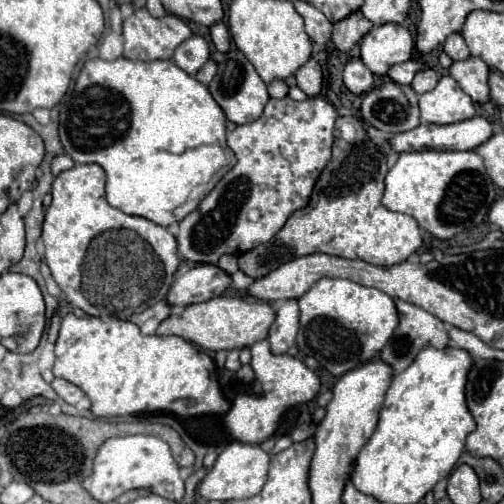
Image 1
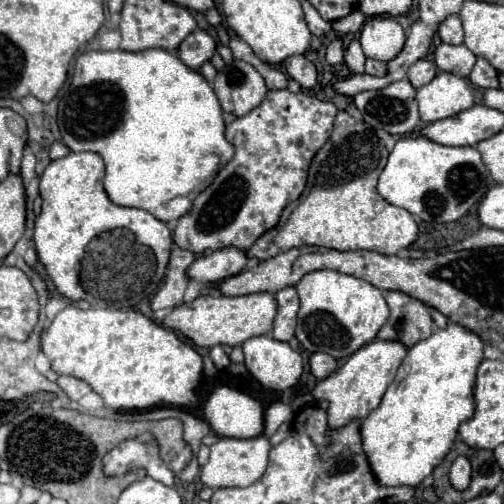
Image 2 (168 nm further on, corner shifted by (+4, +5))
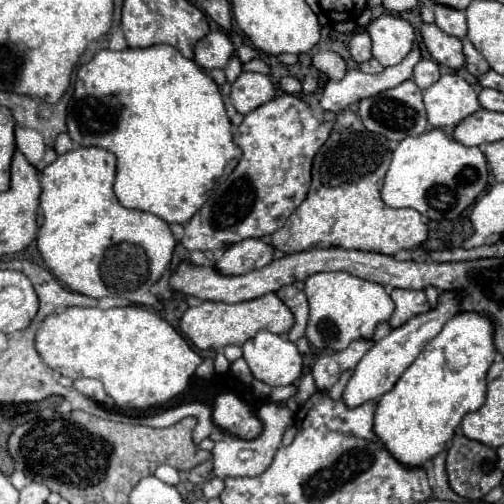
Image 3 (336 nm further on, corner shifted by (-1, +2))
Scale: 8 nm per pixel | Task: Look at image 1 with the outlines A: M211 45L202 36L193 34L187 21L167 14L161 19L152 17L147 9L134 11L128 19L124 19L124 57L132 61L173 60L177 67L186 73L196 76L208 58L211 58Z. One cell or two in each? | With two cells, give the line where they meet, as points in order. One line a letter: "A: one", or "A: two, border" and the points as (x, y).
A: two, border (193, 34), (173, 51), (171, 59)

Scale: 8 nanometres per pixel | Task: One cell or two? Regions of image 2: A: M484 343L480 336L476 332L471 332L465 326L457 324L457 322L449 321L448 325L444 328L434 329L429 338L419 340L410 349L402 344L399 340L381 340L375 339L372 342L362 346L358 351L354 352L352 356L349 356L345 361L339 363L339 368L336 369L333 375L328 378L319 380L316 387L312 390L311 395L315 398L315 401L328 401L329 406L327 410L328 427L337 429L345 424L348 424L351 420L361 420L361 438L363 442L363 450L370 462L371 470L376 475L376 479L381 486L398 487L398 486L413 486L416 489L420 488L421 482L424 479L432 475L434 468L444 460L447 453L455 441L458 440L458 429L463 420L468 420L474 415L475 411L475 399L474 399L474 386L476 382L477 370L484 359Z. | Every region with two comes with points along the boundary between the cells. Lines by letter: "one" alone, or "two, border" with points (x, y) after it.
A: two, border (409, 349), (397, 367), (395, 376), (381, 396), (379, 404), (361, 421)

